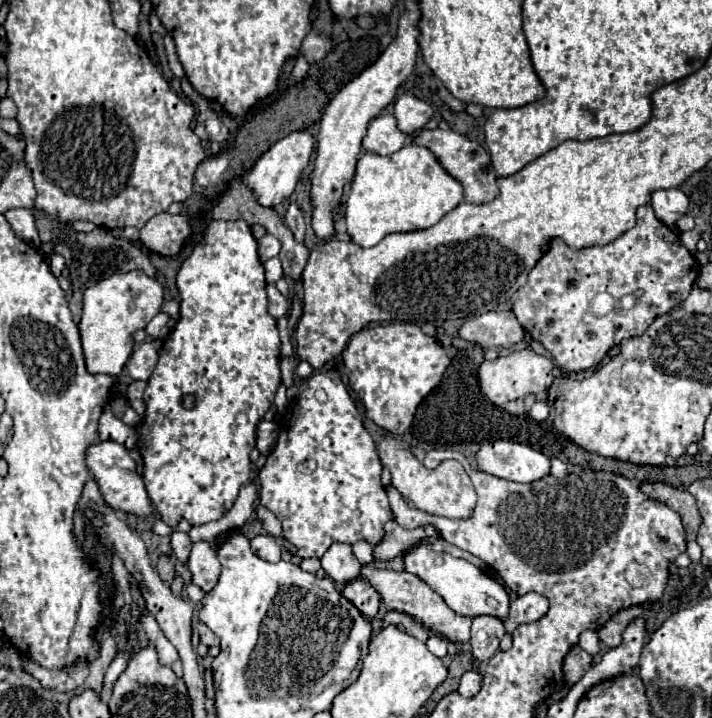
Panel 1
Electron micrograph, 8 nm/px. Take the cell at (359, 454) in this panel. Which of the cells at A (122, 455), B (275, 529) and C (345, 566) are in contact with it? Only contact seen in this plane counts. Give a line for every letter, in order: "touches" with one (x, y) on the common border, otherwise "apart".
A: apart
B: touches (273, 514)
C: touches (332, 544)

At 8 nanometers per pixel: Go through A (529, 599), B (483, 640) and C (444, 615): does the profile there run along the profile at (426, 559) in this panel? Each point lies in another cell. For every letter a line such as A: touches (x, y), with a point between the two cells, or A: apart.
A: touches (508, 608)
B: touches (489, 614)
C: touches (437, 594)

